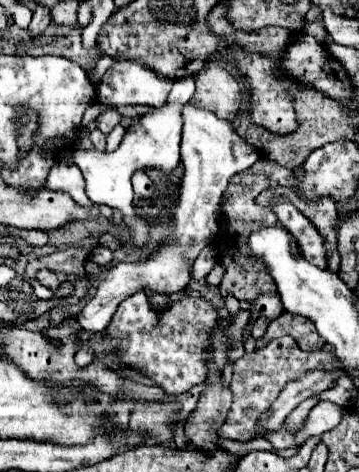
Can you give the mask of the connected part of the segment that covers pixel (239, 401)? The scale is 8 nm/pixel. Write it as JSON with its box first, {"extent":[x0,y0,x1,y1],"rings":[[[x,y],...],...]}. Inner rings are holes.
{"extent":[219,337,335,441],"rings":[[[293,337],[273,339],[265,349],[243,355],[241,359],[235,361],[235,367],[233,367],[233,381],[229,387],[233,393],[233,405],[219,433],[233,441],[249,441],[251,437],[255,437],[255,427],[259,423],[261,413],[269,409],[269,405],[279,395],[279,391],[285,387],[285,383],[303,377],[307,371],[315,369],[317,365],[331,367],[333,359],[335,357],[329,351],[313,351],[313,353],[301,351]]]}

